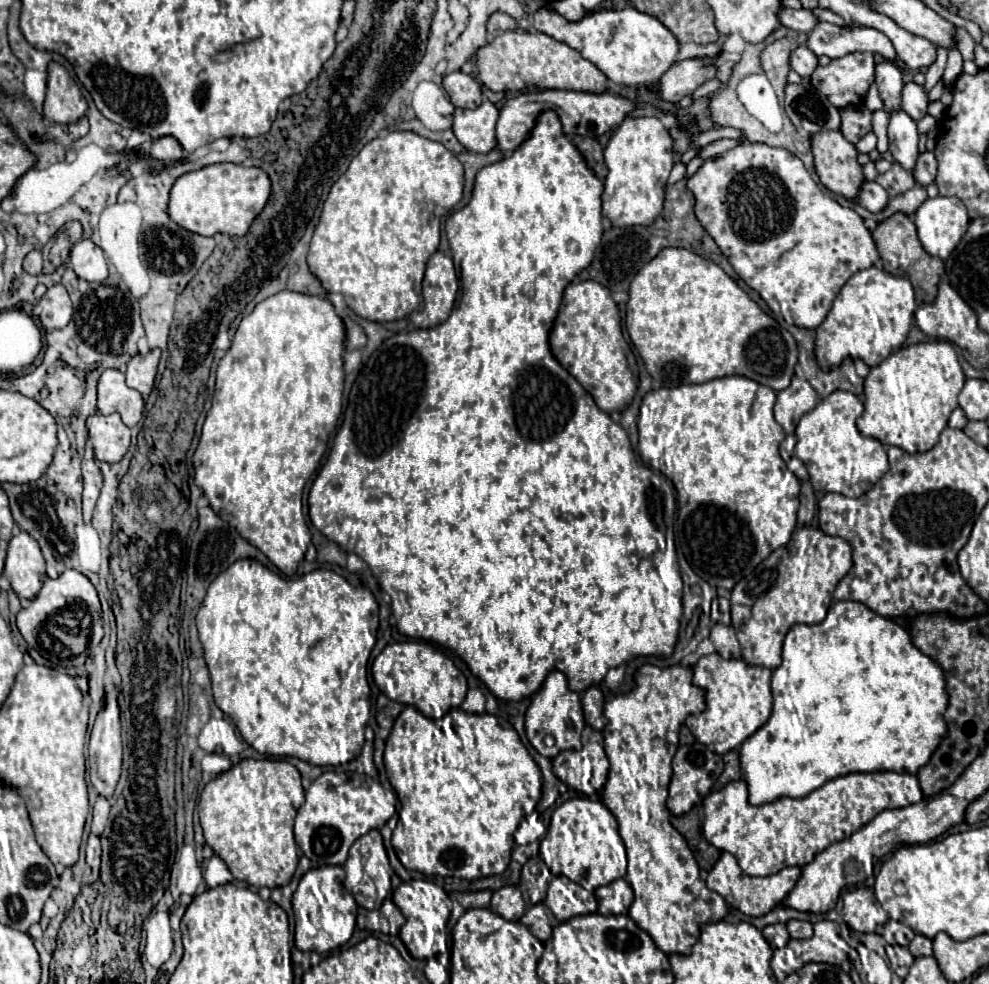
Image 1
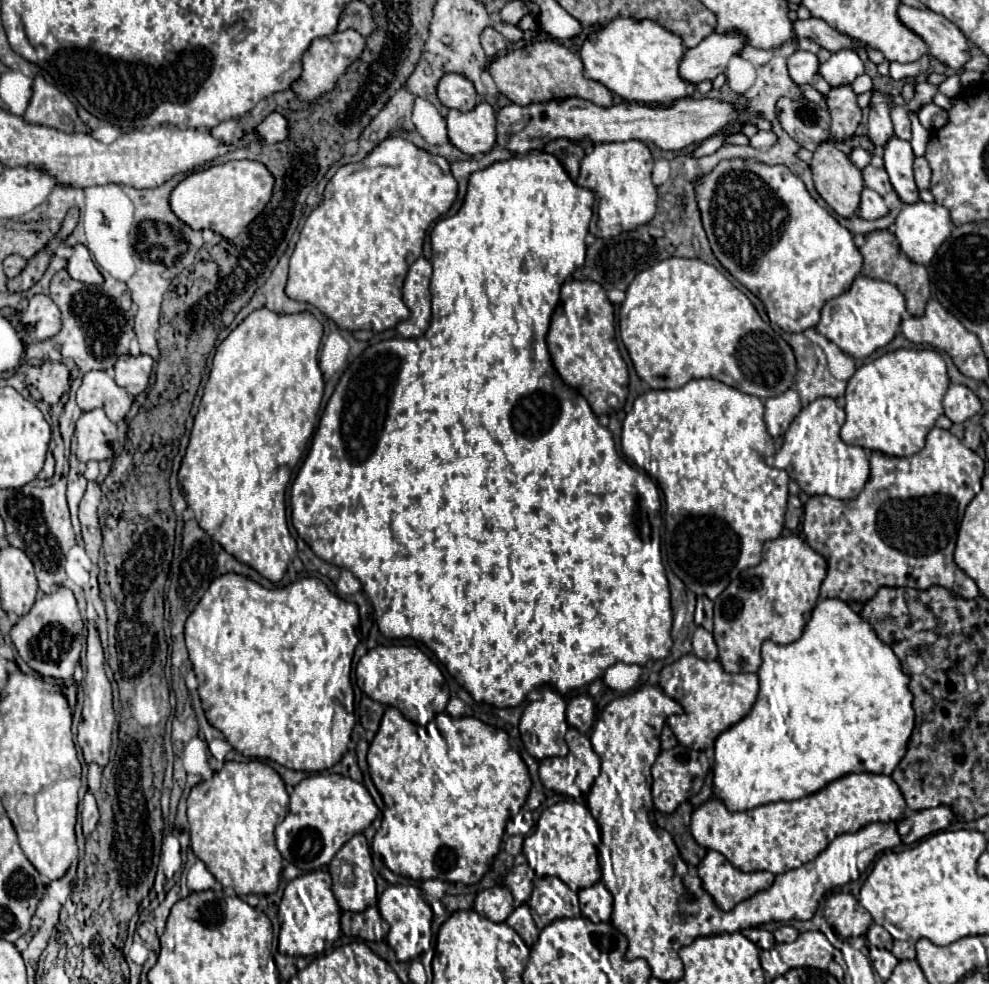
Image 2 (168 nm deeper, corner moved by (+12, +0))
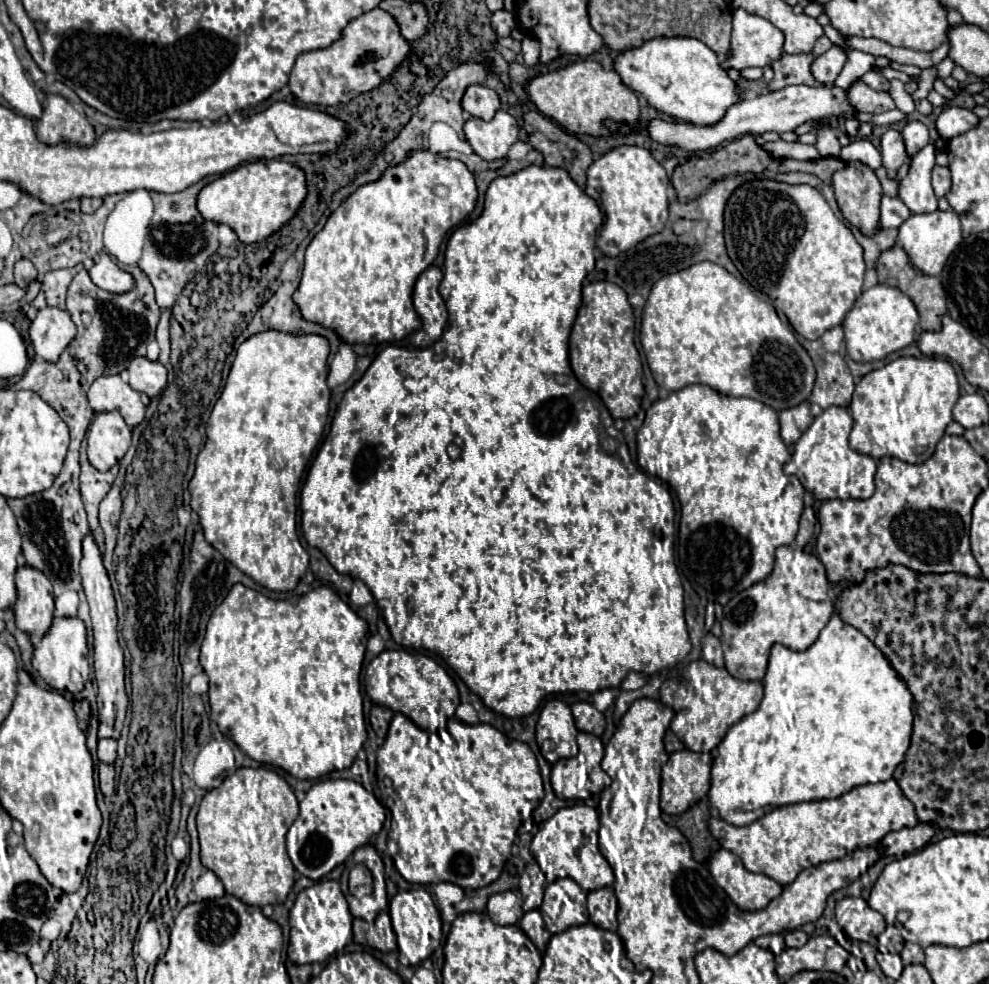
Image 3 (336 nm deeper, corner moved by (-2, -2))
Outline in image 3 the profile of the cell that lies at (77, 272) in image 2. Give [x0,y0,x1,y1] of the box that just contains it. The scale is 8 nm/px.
[89,252,135,294]

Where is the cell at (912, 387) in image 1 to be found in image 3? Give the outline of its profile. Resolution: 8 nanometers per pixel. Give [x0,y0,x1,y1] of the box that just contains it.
[849,358,959,464]

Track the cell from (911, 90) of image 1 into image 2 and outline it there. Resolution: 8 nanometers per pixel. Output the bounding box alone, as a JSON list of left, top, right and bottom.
[891,106,911,140]

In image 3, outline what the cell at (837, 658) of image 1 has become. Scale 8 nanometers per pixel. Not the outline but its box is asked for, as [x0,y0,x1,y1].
[707,614,913,826]

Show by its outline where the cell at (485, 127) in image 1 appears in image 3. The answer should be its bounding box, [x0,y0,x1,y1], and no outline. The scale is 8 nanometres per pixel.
[463,110,519,162]

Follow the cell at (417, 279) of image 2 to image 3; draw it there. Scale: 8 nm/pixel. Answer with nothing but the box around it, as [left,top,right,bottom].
[409,266,447,348]

